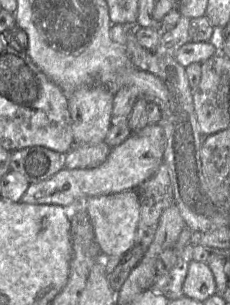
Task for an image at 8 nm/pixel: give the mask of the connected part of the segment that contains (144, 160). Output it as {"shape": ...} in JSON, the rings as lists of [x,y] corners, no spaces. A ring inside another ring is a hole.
{"shape":[[[147,124],[132,133],[124,142],[113,147],[107,160],[91,169],[61,169],[59,172],[38,183],[30,184],[21,198],[28,204],[56,204],[69,210],[78,202],[89,197],[110,195],[126,190],[135,190],[155,174],[163,162],[164,135],[160,124]]]}

